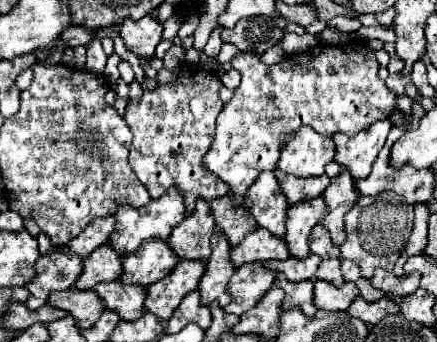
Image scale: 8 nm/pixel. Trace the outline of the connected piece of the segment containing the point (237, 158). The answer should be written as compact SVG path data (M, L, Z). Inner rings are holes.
M350 43L340 47L318 45L306 53L288 55L278 65L266 65L252 53L238 53L236 57L232 57L230 65L240 71L242 81L236 87L234 97L224 103L224 109L218 115L216 137L210 151L204 155L204 167L218 175L230 187L230 193L234 197L232 205L240 205L240 201L244 201L244 193L262 171L276 169L280 145L302 125L308 125L316 133L326 137L338 131L352 137L368 129L374 121L388 119L394 111L398 111L398 95L390 91L384 81L378 79L378 61L374 51L366 43Z

